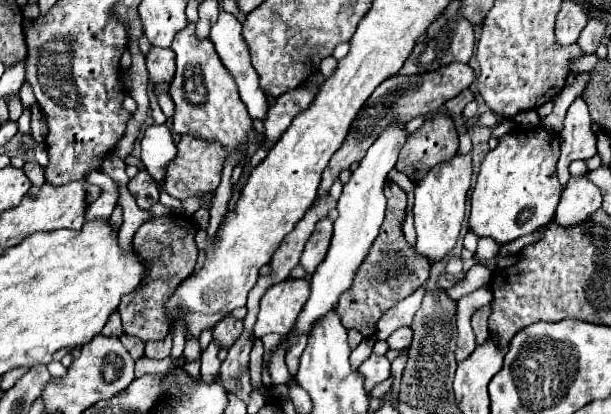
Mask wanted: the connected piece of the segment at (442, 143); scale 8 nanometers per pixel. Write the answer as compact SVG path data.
M438 113L406 139L396 169L408 175L410 181L418 183L432 167L436 167L436 163L454 159L456 151L458 131L454 121L448 115Z

